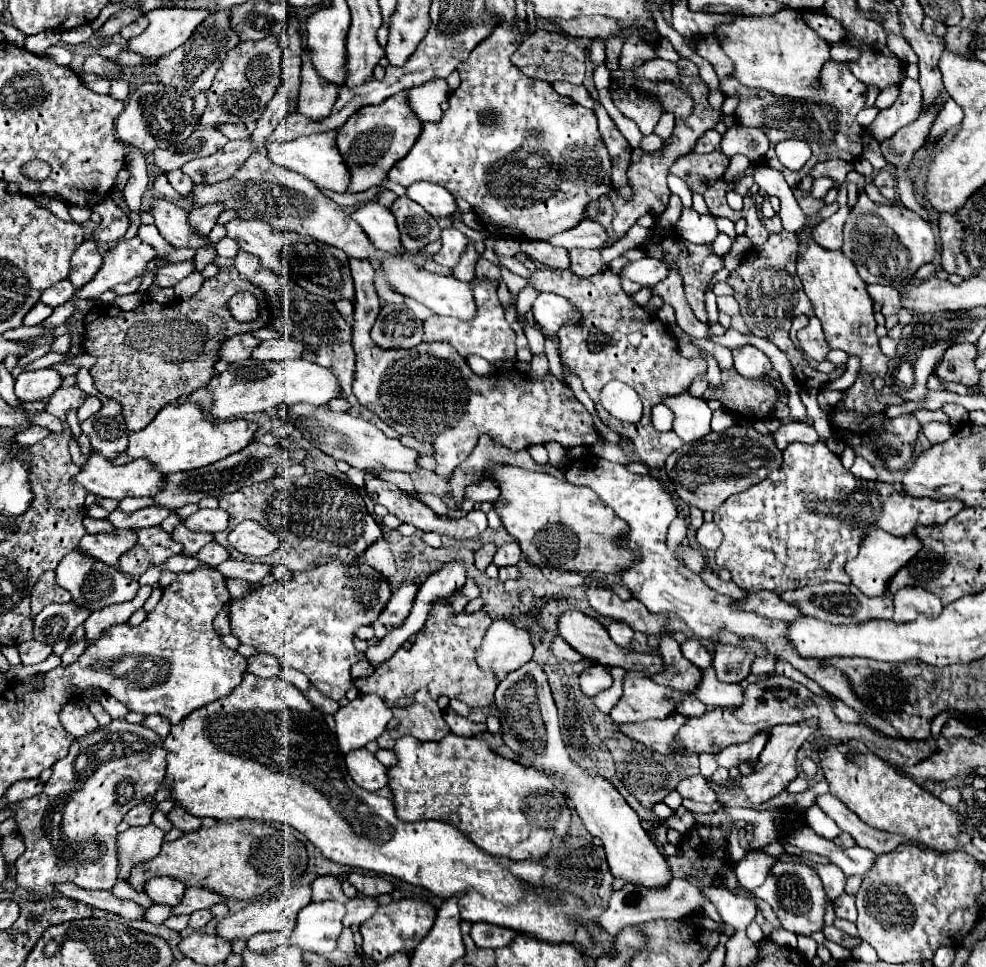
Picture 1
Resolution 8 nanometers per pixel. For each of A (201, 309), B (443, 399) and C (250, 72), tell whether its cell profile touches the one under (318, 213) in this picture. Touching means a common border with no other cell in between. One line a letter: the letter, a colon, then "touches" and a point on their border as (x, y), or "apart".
A: apart
B: touches (363, 258)
C: touches (268, 103)

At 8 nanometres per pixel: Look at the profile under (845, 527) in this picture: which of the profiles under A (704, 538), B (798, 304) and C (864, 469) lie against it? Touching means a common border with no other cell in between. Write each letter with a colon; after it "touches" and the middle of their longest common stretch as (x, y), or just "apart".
A: touches (721, 533)
B: touches (810, 387)
C: touches (861, 478)

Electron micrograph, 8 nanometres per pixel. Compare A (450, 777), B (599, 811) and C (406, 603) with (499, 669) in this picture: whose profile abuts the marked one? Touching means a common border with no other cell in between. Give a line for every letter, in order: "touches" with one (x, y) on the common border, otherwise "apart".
A: apart
B: touches (515, 670)
C: apart

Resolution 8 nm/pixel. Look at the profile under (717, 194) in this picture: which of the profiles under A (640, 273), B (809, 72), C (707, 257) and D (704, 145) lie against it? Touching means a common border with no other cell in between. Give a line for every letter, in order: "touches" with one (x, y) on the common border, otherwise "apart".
A: apart
B: apart
C: apart
D: apart

